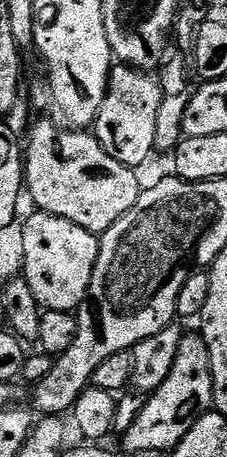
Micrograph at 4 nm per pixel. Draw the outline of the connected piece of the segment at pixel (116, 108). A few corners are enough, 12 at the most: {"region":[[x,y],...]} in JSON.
{"region":[[121,63],[92,132],[129,169],[156,153],[162,87]]}

